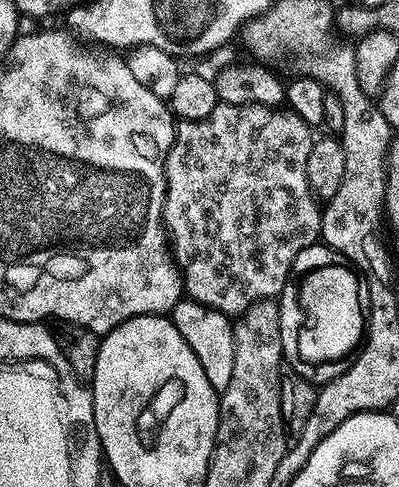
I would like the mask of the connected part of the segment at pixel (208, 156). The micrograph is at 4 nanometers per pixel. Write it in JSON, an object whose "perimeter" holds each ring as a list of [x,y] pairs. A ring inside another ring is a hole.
{"perimeter":[[[219,103],[208,115],[199,121],[177,122],[174,130],[174,146],[166,156],[166,206],[163,209],[164,223],[170,227],[170,237],[174,240],[172,255],[178,262],[184,278],[184,289],[189,300],[200,301],[234,319],[246,308],[257,301],[274,299],[287,288],[290,269],[294,265],[296,255],[309,245],[319,240],[322,231],[322,209],[308,187],[308,151],[312,151],[312,143],[316,139],[315,130],[300,115],[296,115],[288,107],[272,105],[224,105]]]}

